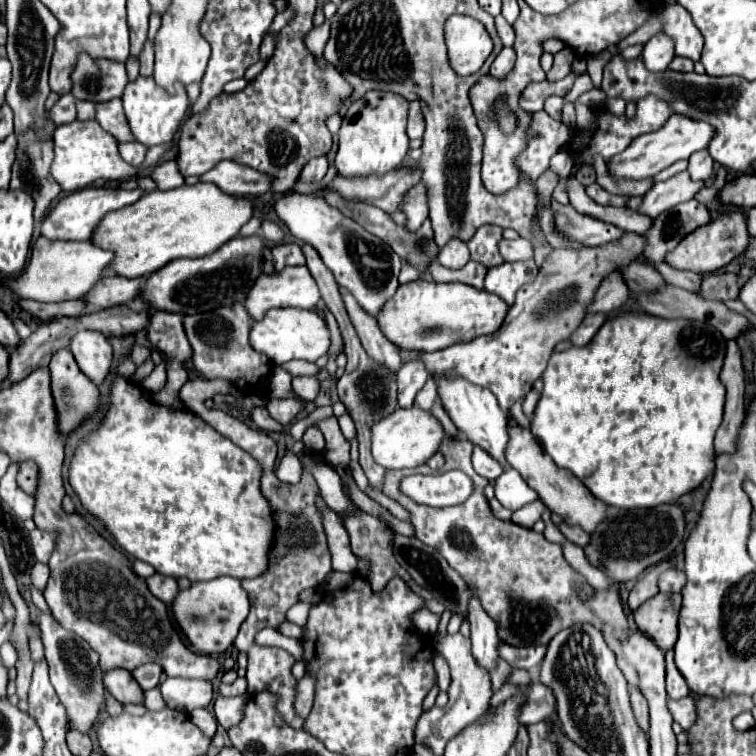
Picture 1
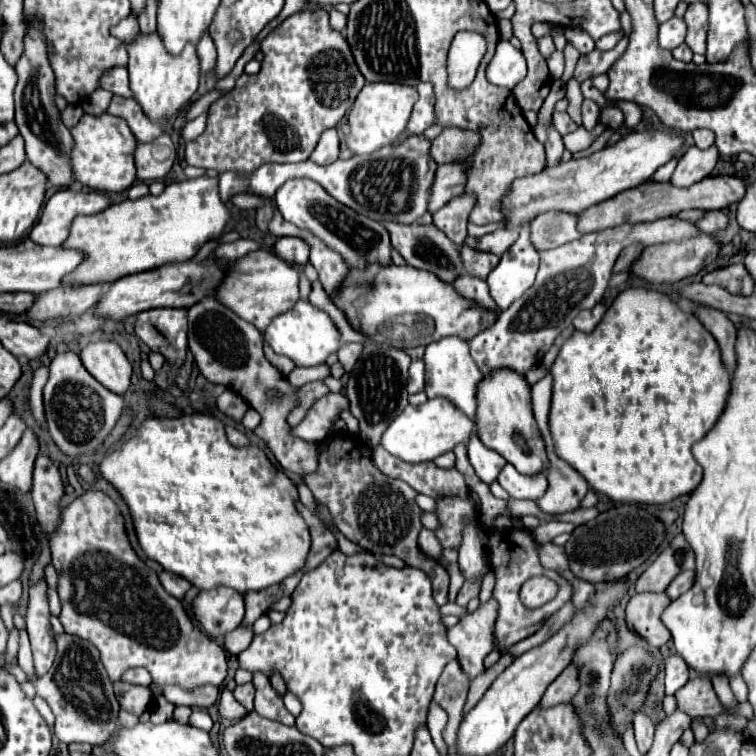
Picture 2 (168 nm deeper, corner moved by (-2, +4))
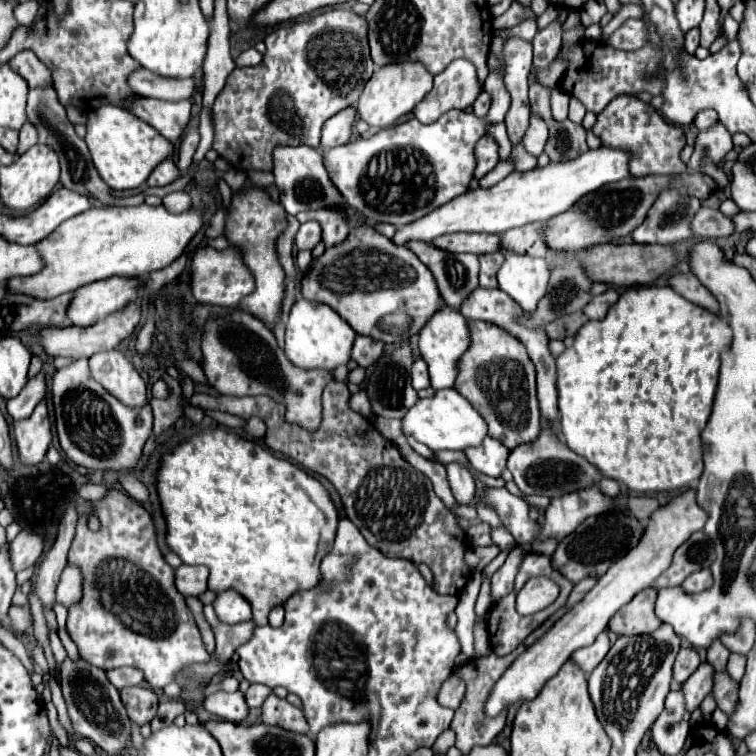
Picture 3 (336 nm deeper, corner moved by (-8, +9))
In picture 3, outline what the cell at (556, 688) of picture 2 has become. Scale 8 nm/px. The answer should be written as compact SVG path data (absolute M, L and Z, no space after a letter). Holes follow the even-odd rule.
M601 633L601 637L597 637L597 641L593 645L587 645L587 647L577 649L571 655L571 659L589 675L593 671L593 667L597 667L601 663L601 659L609 651L609 647L611 647L611 643L609 643L607 633Z

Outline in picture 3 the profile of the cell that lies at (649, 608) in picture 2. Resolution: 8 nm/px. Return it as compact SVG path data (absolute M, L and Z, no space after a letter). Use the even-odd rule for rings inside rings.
M643 589L639 591L625 607L621 607L609 621L609 629L615 635L645 635L653 633L661 621L657 619L653 607L655 607L657 591L655 589Z

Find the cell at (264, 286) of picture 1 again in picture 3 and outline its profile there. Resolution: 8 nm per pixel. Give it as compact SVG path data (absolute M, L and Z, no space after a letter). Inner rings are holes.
M201 247L193 253L191 259L191 273L189 273L189 287L193 297L199 303L211 303L221 307L237 307L239 301L255 289L253 275L241 261L241 253L237 249L223 249L217 251L213 247Z

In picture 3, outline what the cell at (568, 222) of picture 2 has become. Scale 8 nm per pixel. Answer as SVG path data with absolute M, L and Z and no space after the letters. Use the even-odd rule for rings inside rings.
M531 223L501 233L501 251L509 251L509 249L513 249L515 253L525 253L529 257L547 257L549 249L543 241L541 223Z

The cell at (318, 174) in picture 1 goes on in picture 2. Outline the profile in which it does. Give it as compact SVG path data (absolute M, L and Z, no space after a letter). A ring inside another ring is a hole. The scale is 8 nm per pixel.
M329 128L323 132L317 148L311 154L311 160L319 166L327 166L331 162L335 162L339 156L339 136L335 128Z

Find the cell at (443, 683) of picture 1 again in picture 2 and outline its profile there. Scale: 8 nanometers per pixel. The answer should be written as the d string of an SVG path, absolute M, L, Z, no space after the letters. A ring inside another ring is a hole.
M451 660L445 666L445 670L443 670L443 674L437 682L435 694L433 694L433 700L439 702L449 714L449 722L443 730L443 738L445 738L445 742L451 750L453 750L453 744L455 744L455 738L457 738L457 728L463 720L463 706L465 706L467 690L469 690L467 676L463 674L459 662Z

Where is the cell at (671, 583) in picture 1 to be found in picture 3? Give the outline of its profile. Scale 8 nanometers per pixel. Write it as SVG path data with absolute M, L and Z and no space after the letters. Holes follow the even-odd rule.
M701 569L701 571L695 571L693 575L689 575L685 581L683 581L683 589L687 593L701 593L705 589L709 589L709 585L713 585L713 575L709 569Z

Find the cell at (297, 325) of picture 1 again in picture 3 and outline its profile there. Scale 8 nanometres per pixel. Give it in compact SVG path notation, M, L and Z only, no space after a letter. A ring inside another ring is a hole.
M305 299L297 301L287 319L285 331L285 355L301 369L327 369L335 371L337 365L351 359L351 347L357 333L343 321L331 307L313 305Z

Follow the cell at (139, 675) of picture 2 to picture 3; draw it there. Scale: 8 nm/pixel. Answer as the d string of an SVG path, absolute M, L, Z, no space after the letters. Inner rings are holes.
M133 667L109 669L109 671L105 671L105 673L107 673L107 677L109 677L111 685L113 685L113 687L117 687L119 691L121 691L123 687L131 687L131 685L143 685L143 677L141 677L139 669L135 671Z

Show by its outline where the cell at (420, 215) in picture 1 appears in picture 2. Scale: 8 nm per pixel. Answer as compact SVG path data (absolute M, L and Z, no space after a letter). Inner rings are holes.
M441 164L435 172L431 190L429 190L429 202L427 212L435 214L441 206L445 206L451 198L461 196L465 186L465 174L463 166L459 164Z

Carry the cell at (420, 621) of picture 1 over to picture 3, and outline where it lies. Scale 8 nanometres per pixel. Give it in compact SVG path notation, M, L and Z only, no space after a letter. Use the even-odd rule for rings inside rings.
M482 577L481 591L479 591L477 605L475 605L475 613L477 613L477 617L481 617L481 615L487 611L489 603L491 603L491 580Z

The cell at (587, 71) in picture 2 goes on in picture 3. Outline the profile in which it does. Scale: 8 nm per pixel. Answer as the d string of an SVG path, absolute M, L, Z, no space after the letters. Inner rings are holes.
M629 19L629 21L625 21L625 25L621 25L621 29L617 29L609 37L607 43L611 47L625 49L625 51L641 49L645 45L645 21L643 19Z

